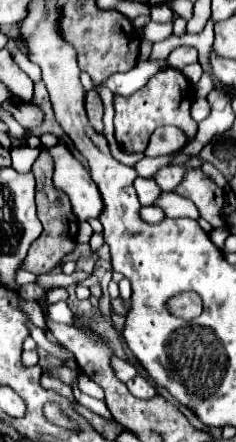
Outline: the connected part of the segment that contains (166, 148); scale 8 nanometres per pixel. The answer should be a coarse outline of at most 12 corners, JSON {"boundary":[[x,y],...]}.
{"boundary":[[160,127],[152,133],[146,155],[166,155],[188,139],[180,129]]}

